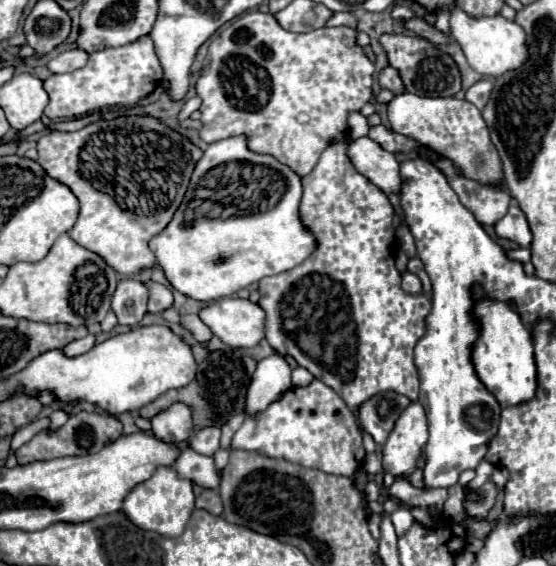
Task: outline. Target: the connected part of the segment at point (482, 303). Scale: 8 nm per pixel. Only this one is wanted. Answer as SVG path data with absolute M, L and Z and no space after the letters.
M475 284L471 296L473 296L473 318L479 322L479 336L473 344L471 360L479 380L499 400L501 406L531 400L537 388L537 370L533 360L533 340L529 328L523 326L519 314L513 312L505 302L489 298L483 286Z

